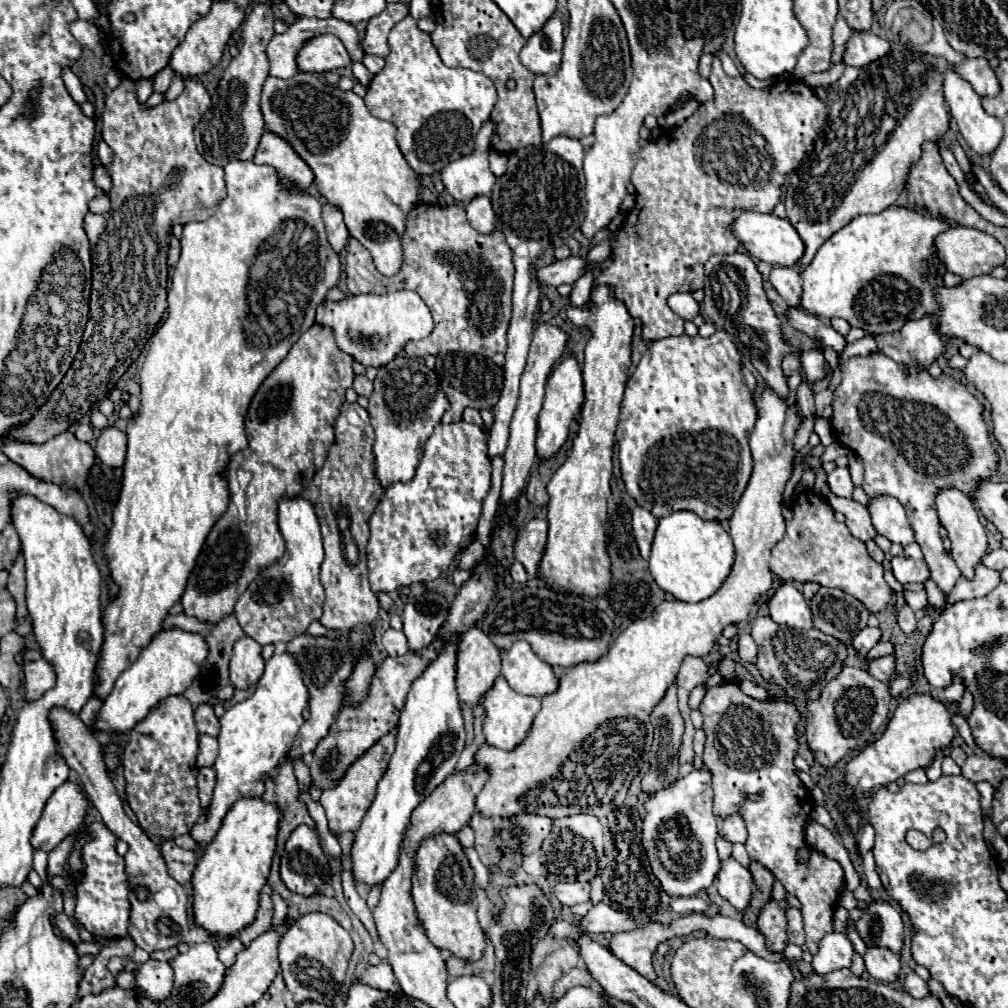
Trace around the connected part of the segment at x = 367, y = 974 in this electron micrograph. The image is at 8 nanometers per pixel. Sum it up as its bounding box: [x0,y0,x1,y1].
[358,961,400,993]

